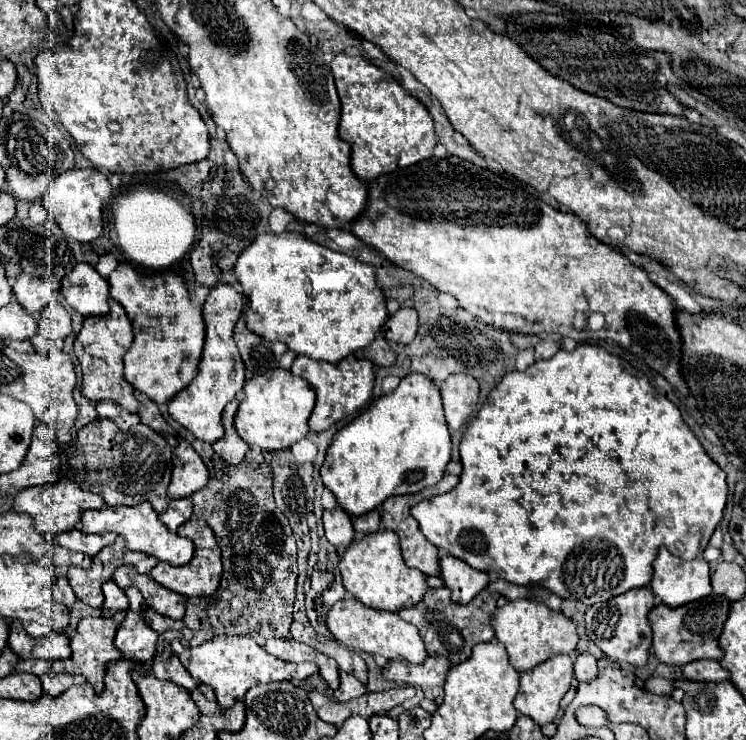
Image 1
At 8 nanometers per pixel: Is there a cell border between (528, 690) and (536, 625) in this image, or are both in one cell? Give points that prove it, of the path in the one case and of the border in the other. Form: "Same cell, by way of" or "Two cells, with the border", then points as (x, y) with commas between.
Two cells, with the border (520, 674), (523, 671), (533, 670), (537, 665), (552, 659), (554, 656), (562, 654), (574, 655)

